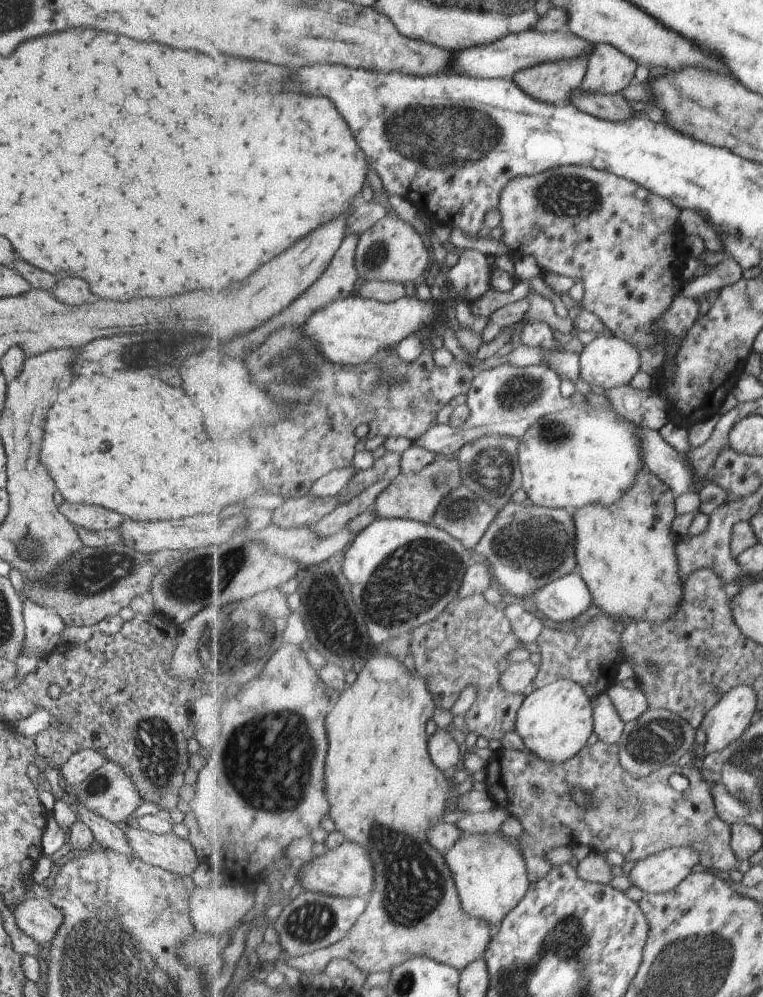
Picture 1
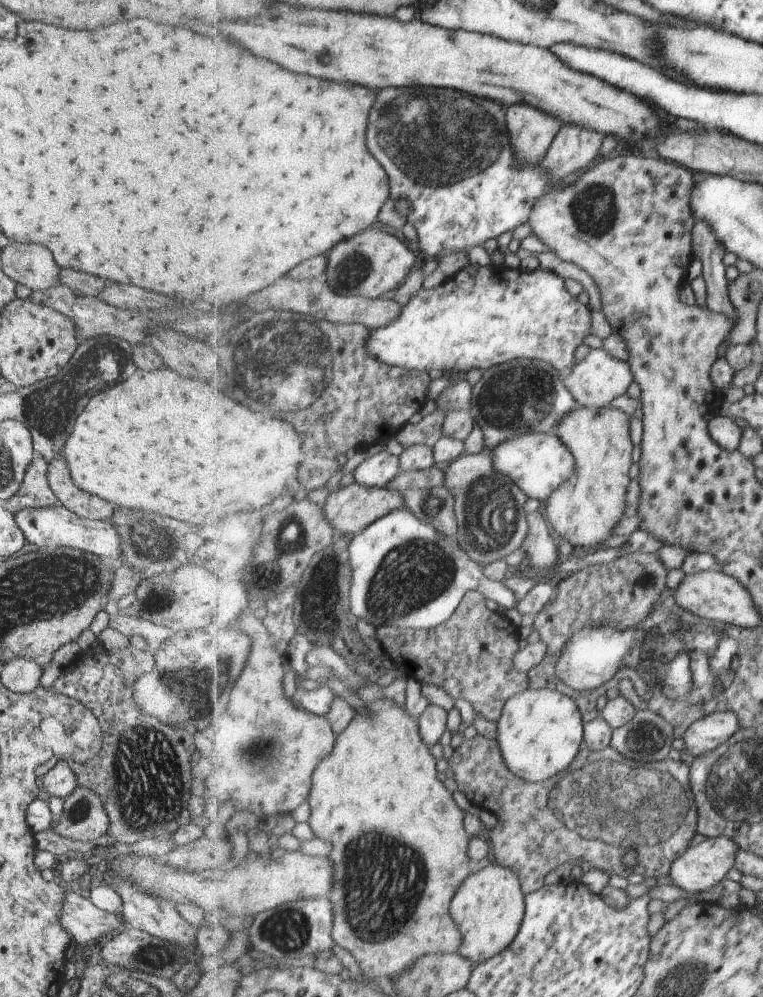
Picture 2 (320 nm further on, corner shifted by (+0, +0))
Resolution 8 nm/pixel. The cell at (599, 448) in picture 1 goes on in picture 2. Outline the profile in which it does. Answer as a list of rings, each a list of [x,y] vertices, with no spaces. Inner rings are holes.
[[[525,433],[517,435],[504,440],[488,452],[492,456],[492,465],[496,472],[510,477],[528,498],[535,498],[544,503],[559,486],[570,480],[577,470],[575,455],[557,434]]]

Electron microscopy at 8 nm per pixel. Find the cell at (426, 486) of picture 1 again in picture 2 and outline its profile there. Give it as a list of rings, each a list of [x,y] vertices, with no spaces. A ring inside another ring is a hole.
[[[353,482],[344,487],[337,486],[330,489],[321,508],[327,522],[335,532],[358,535],[364,528],[371,526],[373,522],[387,516],[399,507],[403,507],[404,504],[404,498],[400,491],[381,487],[366,487],[361,483]]]

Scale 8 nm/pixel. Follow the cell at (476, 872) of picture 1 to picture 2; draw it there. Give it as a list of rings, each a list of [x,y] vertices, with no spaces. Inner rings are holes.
[[[495,862],[490,863],[475,874],[471,873],[458,888],[451,903],[451,916],[460,926],[464,938],[461,950],[457,953],[472,960],[476,965],[501,954],[515,940],[522,928],[526,917],[526,895],[517,872]]]

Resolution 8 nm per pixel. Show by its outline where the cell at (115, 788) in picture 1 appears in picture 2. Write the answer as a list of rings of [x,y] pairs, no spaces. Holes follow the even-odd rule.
[[[77,786],[67,798],[62,799],[61,814],[53,831],[59,834],[59,836],[63,836],[63,838],[89,842],[90,840],[96,840],[97,837],[104,834],[107,827],[108,818],[106,811],[102,807],[102,802],[97,794],[92,790]]]

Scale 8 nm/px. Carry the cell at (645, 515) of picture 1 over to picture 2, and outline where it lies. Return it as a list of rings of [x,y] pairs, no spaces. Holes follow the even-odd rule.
[[[579,405],[579,408],[575,410],[570,410],[559,422],[558,427],[556,428],[557,436],[566,444],[567,448],[575,455],[577,462],[577,470],[575,470],[575,474],[570,480],[567,480],[565,484],[559,486],[557,490],[546,500],[544,503],[545,512],[548,514],[548,520],[551,521],[552,526],[556,530],[556,532],[564,538],[568,540],[571,546],[579,546],[584,549],[589,549],[589,552],[593,552],[591,548],[595,548],[597,544],[601,544],[603,540],[605,540],[609,535],[614,534],[614,530],[621,525],[622,518],[626,516],[626,494],[627,489],[630,486],[629,480],[629,468],[631,468],[631,464],[633,464],[633,460],[631,460],[631,454],[633,454],[633,442],[631,442],[631,421],[632,418],[627,415],[623,410],[615,409],[613,407],[603,407],[602,409],[592,409]]]

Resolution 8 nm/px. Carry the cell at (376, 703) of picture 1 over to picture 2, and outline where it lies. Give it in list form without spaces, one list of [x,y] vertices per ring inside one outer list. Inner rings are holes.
[[[379,699],[367,704],[370,714],[366,717],[357,713],[352,724],[337,736],[333,752],[315,769],[308,800],[311,809],[309,823],[318,838],[329,841],[332,845],[328,857],[334,862],[335,890],[332,890],[333,896],[330,897],[335,906],[334,942],[350,952],[366,977],[376,979],[378,976],[394,976],[395,978],[403,971],[410,969],[419,957],[426,956],[426,954],[453,954],[461,950],[463,934],[460,926],[451,916],[449,906],[458,888],[471,874],[474,862],[468,855],[471,836],[465,832],[465,826],[463,826],[465,812],[457,806],[453,794],[443,786],[442,775],[437,770],[437,760],[433,758],[426,742],[423,742],[418,719],[409,716],[404,706],[397,708],[390,700]]]

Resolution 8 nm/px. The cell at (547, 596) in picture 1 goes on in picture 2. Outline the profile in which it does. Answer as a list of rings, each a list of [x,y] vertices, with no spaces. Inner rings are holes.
[[[399,507],[387,516],[376,520],[364,528],[350,544],[350,561],[353,567],[353,580],[351,583],[350,599],[353,614],[375,628],[378,626],[412,627],[414,630],[429,630],[450,620],[463,598],[470,591],[479,590],[499,600],[505,610],[515,607],[515,594],[509,590],[499,592],[497,586],[491,588],[487,575],[482,568],[468,554],[462,550],[460,542],[447,537],[437,530],[431,523],[423,522],[417,518],[407,507]]]

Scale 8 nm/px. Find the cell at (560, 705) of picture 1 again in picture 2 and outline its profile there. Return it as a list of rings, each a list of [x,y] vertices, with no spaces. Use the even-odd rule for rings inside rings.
[[[545,686],[541,689],[527,689],[507,701],[502,717],[497,721],[496,740],[506,760],[506,765],[515,775],[528,781],[548,781],[555,774],[563,773],[573,764],[583,749],[585,726],[575,702],[569,695]]]

